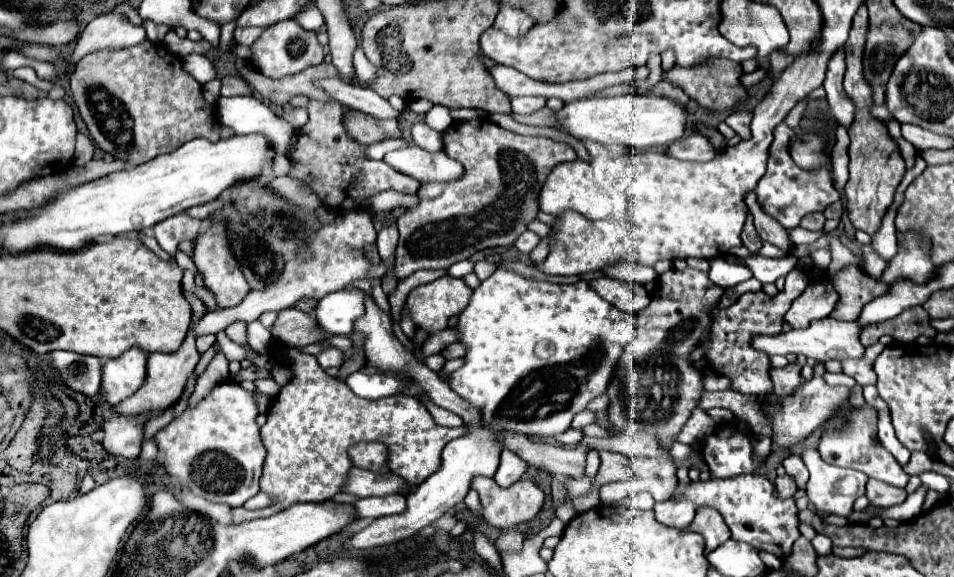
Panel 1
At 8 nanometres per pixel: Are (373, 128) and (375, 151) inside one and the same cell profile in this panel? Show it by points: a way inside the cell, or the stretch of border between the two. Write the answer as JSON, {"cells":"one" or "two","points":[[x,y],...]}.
{"cells":"two","points":[[367,144],[372,144],[381,140],[401,138]]}

